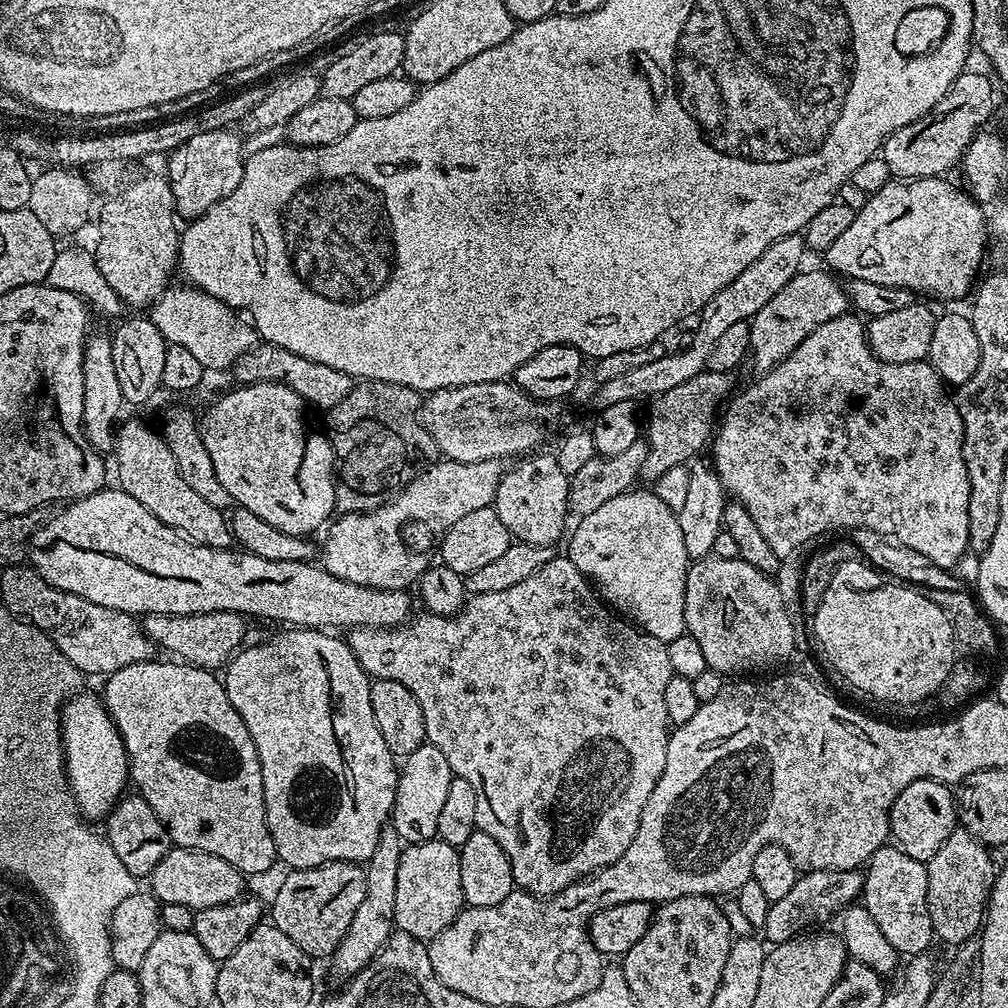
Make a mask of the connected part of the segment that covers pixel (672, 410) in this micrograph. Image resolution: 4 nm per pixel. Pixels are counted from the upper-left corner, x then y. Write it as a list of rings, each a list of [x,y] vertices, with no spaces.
[[[705,370],[694,374],[690,382],[682,382],[682,386],[674,386],[674,390],[666,390],[666,394],[657,396],[651,401],[652,409],[648,412],[648,424],[646,420],[648,449],[646,462],[642,462],[640,471],[641,481],[658,482],[663,476],[695,461],[699,457],[696,455],[703,448],[705,451],[714,432],[714,424],[711,424],[711,420],[717,419],[722,405],[733,395],[732,379],[729,373]]]

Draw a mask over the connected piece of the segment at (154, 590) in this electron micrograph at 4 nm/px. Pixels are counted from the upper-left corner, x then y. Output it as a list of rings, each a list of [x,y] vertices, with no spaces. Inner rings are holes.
[[[105,486],[100,491],[65,503],[52,521],[41,523],[32,534],[35,545],[30,552],[31,567],[50,586],[78,594],[86,602],[106,606],[110,610],[129,612],[143,618],[154,614],[202,614],[203,612],[239,612],[245,617],[257,616],[260,620],[277,620],[280,626],[314,628],[317,630],[351,630],[353,628],[390,628],[403,624],[413,615],[412,600],[405,589],[378,590],[358,586],[342,578],[334,578],[319,563],[270,562],[252,552],[227,548],[210,548],[195,544],[181,536],[170,526],[158,522],[142,502],[130,498],[118,486]]]

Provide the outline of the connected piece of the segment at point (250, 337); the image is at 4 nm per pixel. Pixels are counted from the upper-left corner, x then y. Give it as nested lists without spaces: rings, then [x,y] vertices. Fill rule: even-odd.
[[[181,284],[170,286],[150,306],[150,318],[162,338],[174,346],[190,350],[206,370],[216,372],[231,369],[232,364],[258,342],[256,329],[237,309],[223,304],[204,291]],[[241,316],[241,317],[240,317]],[[244,319],[244,320],[243,320]]]

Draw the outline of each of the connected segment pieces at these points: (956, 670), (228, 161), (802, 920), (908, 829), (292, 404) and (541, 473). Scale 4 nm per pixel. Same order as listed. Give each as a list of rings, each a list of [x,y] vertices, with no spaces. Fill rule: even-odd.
[[[934,590],[928,592],[927,595],[930,602],[934,602],[934,606],[938,606],[942,610],[942,614],[946,614],[946,618],[952,623],[952,633],[956,643],[956,658],[952,662],[948,680],[943,689],[936,693],[934,703],[940,708],[957,707],[956,709],[959,709],[961,706],[967,705],[973,698],[979,697],[983,693],[980,691],[988,683],[988,687],[993,683],[994,669],[997,667],[995,632],[997,629],[971,591]]]
[[[228,128],[196,134],[170,152],[168,172],[171,192],[175,198],[175,213],[181,219],[184,217],[191,222],[201,217],[222,198],[229,197],[242,180],[245,159],[241,137]]]
[[[804,872],[797,879],[794,890],[786,894],[786,898],[778,898],[770,906],[770,914],[766,914],[763,935],[768,935],[767,943],[776,945],[794,939],[801,933],[815,929],[815,924],[824,924],[828,919],[839,913],[845,906],[853,903],[863,893],[864,872]]]
[[[919,780],[910,782],[898,798],[894,798],[894,806],[888,815],[888,830],[895,847],[902,849],[910,858],[928,861],[938,854],[942,842],[950,838],[950,834],[958,826],[956,814],[956,798],[953,789],[942,782]]]
[[[258,382],[233,387],[233,392],[216,400],[204,416],[199,417],[200,437],[214,462],[218,482],[226,486],[239,507],[258,514],[262,522],[295,536],[313,535],[315,528],[323,529],[329,523],[336,506],[336,456],[327,435],[307,436],[304,433],[304,401],[290,386],[278,382]]]
[[[529,455],[521,459],[517,468],[509,467],[504,473],[504,477],[498,482],[498,490],[494,507],[498,518],[502,518],[502,526],[519,543],[522,544],[542,544],[545,546],[555,545],[555,540],[564,532],[564,523],[570,520],[568,511],[568,476],[562,474],[562,466],[558,466],[555,455],[536,456]]]

